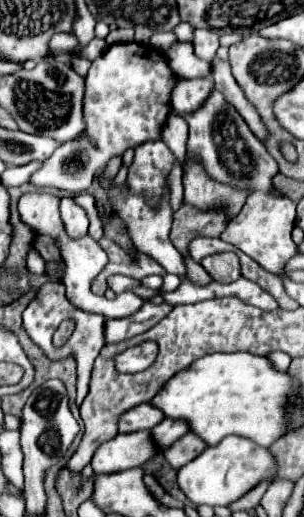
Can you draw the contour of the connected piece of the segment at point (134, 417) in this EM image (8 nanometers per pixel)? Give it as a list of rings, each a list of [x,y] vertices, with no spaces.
[[[151,403],[137,405],[131,411],[127,411],[127,415],[121,415],[119,433],[133,433],[133,431],[141,431],[141,429],[153,429],[163,419],[165,419],[165,413],[157,407],[153,407]]]

